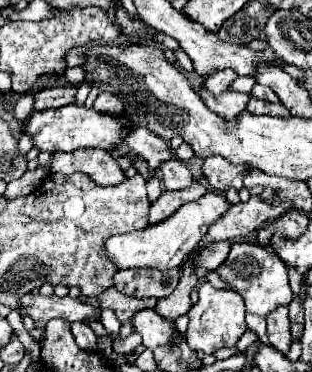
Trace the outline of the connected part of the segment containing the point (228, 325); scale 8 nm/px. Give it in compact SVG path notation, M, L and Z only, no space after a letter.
M209 282L199 288L199 302L189 310L189 328L187 342L193 350L213 354L223 346L235 346L241 334L247 330L245 324L245 304L243 298L233 290L217 290Z

